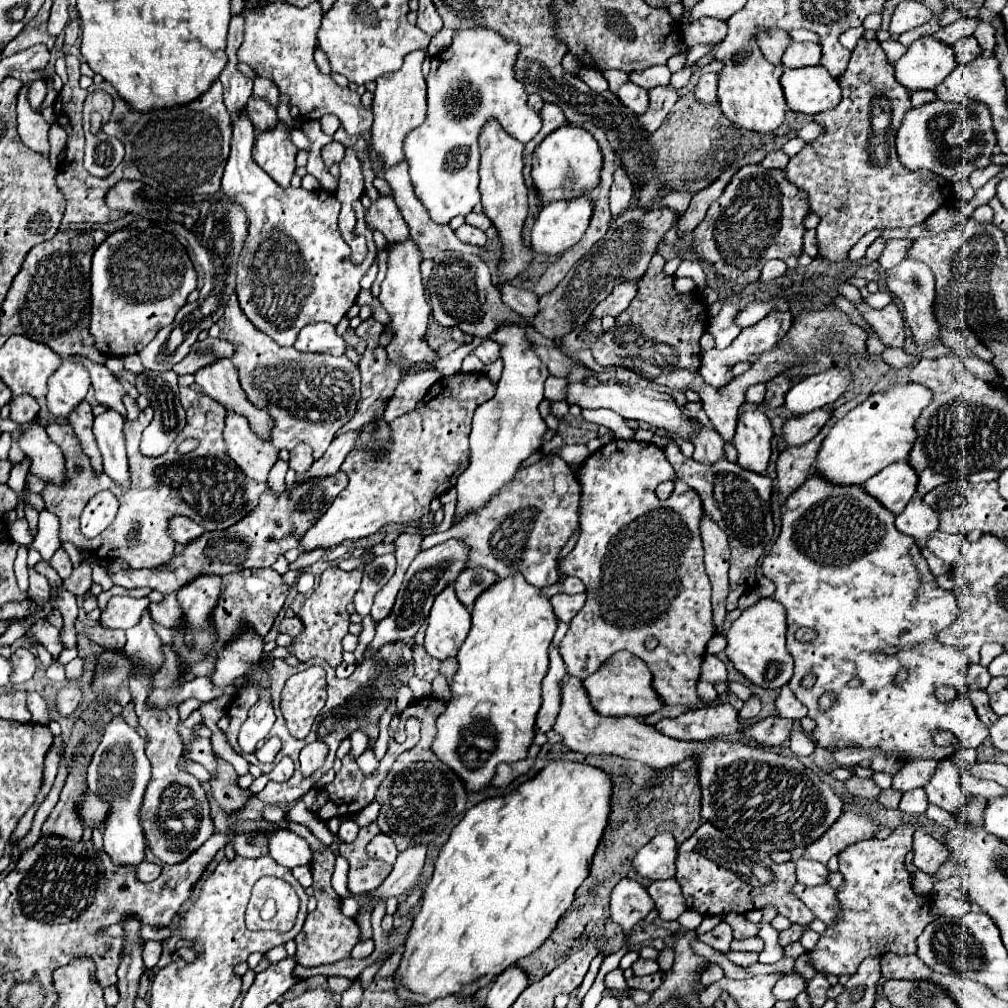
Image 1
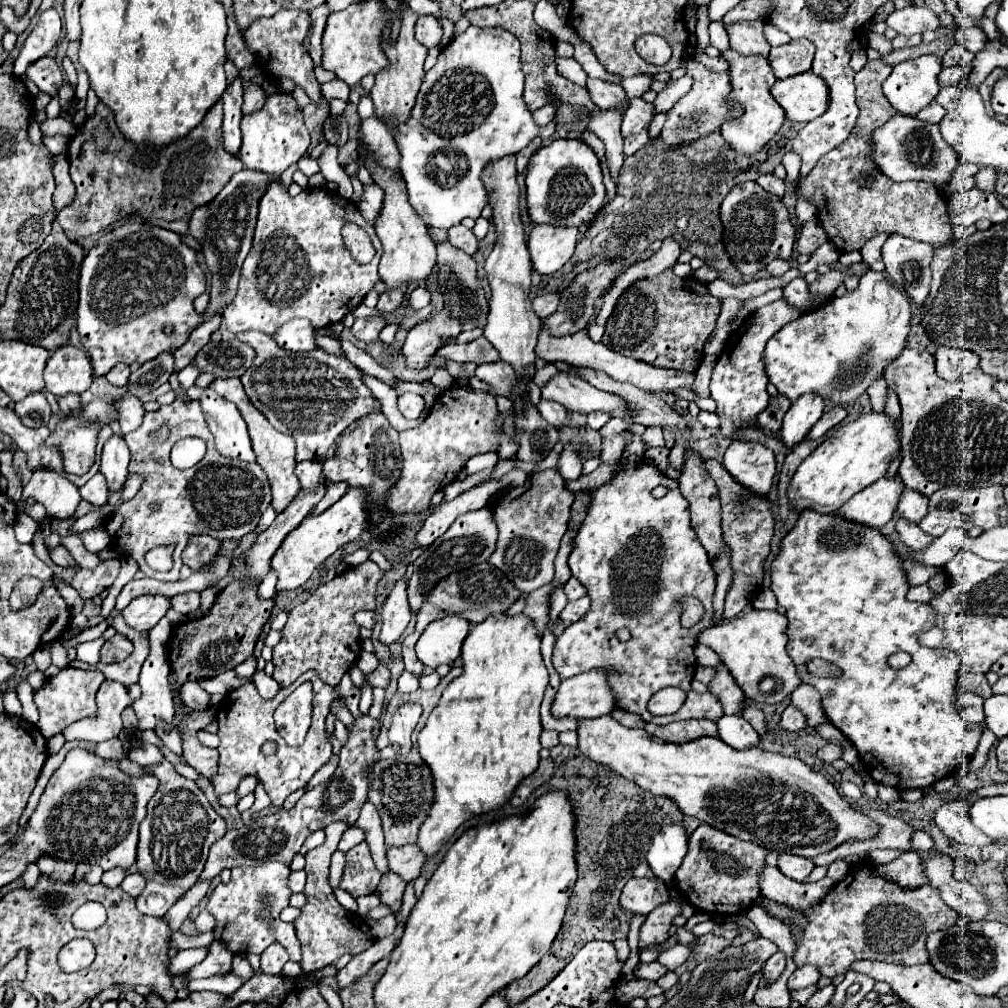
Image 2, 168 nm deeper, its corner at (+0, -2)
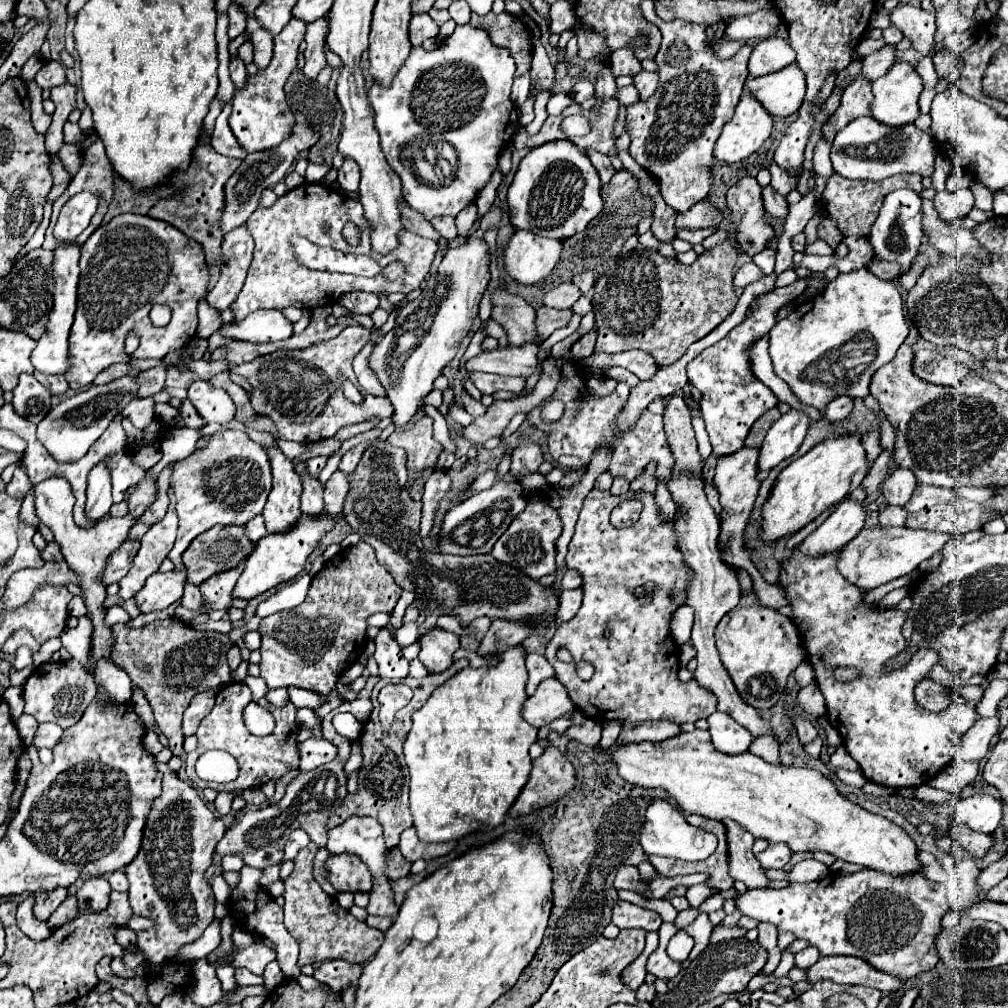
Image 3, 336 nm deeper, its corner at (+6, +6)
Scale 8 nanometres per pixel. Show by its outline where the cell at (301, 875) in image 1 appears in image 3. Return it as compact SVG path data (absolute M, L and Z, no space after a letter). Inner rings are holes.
M278 865L264 867L264 869L262 869L262 877L260 877L260 885L262 885L262 887L266 887L268 883L278 881L278 879L280 879L280 877L278 877L278 873L280 873L280 867L278 867Z

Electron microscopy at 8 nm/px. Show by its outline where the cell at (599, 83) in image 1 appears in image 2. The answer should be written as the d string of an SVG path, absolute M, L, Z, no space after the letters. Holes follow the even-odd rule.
M558 57L558 73L564 75L566 79L570 79L572 83L576 85L586 85L586 71L582 69L582 65L576 61L576 59L564 59L564 57Z

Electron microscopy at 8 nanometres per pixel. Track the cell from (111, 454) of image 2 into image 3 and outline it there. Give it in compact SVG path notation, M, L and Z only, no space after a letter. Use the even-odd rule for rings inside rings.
M100 463L90 471L86 495L88 495L84 507L86 519L88 521L102 519L112 505L112 487L110 487L110 475L106 463Z

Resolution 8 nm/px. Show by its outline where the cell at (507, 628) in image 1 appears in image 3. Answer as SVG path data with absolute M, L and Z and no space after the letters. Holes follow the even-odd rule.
M516 645L516 647L510 647L506 653L500 655L500 663L496 667L484 667L484 669L462 669L460 673L456 673L450 681L446 681L442 687L438 687L432 697L426 701L426 705L422 709L418 709L414 715L412 715L412 729L408 733L408 739L404 743L404 757L406 757L406 765L408 765L408 771L410 771L410 811L414 815L414 827L418 831L418 837L424 841L424 843L440 843L440 841L454 841L454 839L460 839L460 837L466 837L470 833L476 833L478 829L480 831L488 831L488 829L494 829L498 827L502 821L504 821L504 815L508 813L510 805L516 801L516 797L520 795L522 787L526 785L528 777L530 777L530 767L532 767L532 759L528 755L528 747L532 743L536 743L536 733L538 729L532 729L530 723L526 723L520 715L520 709L526 701L526 693L524 693L524 687L526 687L526 679L528 679L528 673L526 673L526 665L524 665L524 655L526 651Z

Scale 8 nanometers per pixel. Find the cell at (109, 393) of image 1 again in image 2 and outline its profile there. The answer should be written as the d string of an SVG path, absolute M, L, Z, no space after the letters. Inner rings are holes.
M130 393L122 395L116 403L114 403L116 411L118 411L118 423L120 423L120 431L126 435L130 431L134 431L134 427L138 427L142 415L144 415L144 407L142 401Z

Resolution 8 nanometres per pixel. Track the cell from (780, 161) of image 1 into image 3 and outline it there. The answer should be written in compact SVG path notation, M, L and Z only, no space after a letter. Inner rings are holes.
M770 185L762 191L762 197L764 197L766 215L770 215L774 219L786 219L786 215L788 215L788 201L786 201L786 197L774 193L774 189Z

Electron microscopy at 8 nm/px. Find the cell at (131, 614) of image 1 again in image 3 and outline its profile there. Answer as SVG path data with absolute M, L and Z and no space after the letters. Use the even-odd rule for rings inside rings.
M186 567L180 571L154 573L148 577L144 589L136 595L138 607L142 613L150 613L156 609L166 609L182 597L186 585Z

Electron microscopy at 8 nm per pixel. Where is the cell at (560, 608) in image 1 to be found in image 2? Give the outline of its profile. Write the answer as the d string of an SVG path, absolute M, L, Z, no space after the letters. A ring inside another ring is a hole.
M582 597L578 601L568 601L568 605L564 607L564 611L560 613L560 619L566 623L566 625L572 625L574 621L582 619L582 615L590 609L590 597Z

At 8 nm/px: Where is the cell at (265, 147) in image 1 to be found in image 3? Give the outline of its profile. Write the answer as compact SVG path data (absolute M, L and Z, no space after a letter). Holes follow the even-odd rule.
M292 19L276 37L274 37L274 59L270 65L256 75L248 75L242 89L236 89L232 97L232 113L230 113L230 129L236 135L238 143L248 151L264 151L276 147L282 139L288 137L288 129L294 125L294 115L286 103L284 95L284 83L288 75L296 67L298 57L298 45L302 43L306 33L306 23L300 23L298 19Z

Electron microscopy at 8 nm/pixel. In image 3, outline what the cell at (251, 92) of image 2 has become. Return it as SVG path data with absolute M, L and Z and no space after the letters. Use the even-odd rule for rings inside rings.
M230 57L230 77L234 81L234 85L242 87L244 77L248 77L246 69L244 69L244 61L240 57Z

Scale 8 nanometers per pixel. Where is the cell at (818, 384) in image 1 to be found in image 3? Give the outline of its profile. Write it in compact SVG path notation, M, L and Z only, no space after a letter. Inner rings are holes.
M790 409L790 413L782 415L766 433L764 443L760 447L758 457L758 473L768 473L784 459L792 457L808 431L808 417L802 411Z

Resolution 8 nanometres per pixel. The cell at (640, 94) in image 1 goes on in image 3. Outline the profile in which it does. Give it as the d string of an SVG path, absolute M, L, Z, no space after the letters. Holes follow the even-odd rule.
M584 77L578 79L576 85L574 85L574 89L572 89L572 99L576 103L582 103L582 101L590 99L592 95L594 95L594 85L588 79L584 79Z

